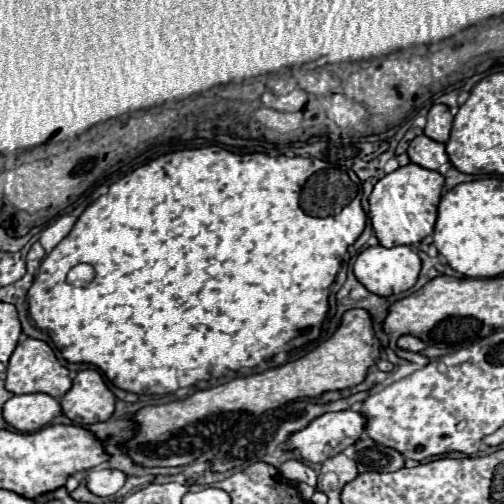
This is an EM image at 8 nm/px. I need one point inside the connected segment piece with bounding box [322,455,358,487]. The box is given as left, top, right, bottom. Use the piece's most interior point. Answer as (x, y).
(345, 468)

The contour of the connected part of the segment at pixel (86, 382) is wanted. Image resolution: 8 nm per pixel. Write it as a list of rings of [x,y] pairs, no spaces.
[[[94,369],[80,371],[74,377],[72,389],[60,399],[62,413],[74,425],[92,425],[108,421],[114,413],[116,397],[106,387],[102,375]]]

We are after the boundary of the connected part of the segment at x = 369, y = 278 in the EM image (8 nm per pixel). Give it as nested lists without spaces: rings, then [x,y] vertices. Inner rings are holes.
[[[376,245],[376,247],[368,247],[364,249],[356,263],[354,263],[354,275],[356,279],[368,289],[372,291],[374,295],[380,295],[380,297],[390,297],[392,293],[402,293],[402,291],[408,291],[416,285],[416,279],[418,279],[418,273],[420,273],[420,257],[406,245],[400,245],[400,247],[392,247],[392,249],[384,249],[382,245]]]

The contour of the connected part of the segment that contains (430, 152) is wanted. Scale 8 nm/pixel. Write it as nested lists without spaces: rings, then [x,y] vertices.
[[[420,135],[410,143],[408,157],[412,163],[416,163],[424,169],[432,169],[432,171],[438,171],[440,165],[448,163],[448,155],[446,155],[444,145],[438,141],[432,141],[426,135]]]

